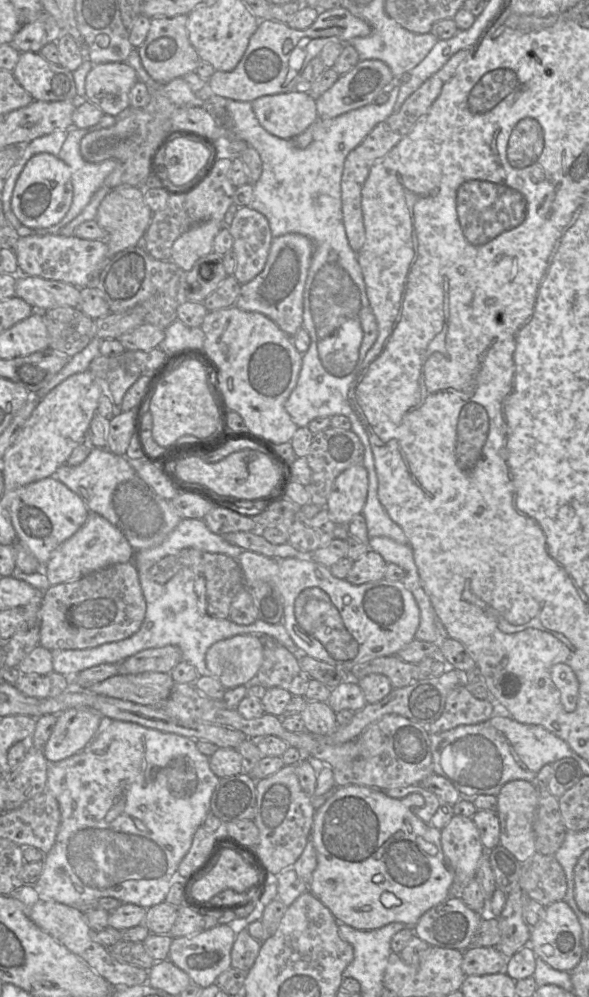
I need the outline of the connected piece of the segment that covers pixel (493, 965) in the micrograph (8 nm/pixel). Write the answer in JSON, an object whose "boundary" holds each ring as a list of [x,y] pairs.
{"boundary":[[[468,947],[463,951],[461,968],[466,976],[505,972],[505,958],[496,947]]]}

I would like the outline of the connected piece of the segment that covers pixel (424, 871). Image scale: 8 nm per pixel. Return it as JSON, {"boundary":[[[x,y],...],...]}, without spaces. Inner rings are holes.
{"boundary":[[[347,785],[337,788],[335,794],[315,811],[311,840],[316,853],[316,868],[308,885],[308,890],[330,910],[337,922],[342,922],[357,930],[374,930],[390,923],[403,923],[406,927],[414,927],[426,911],[451,896],[453,871],[443,853],[441,830],[430,823],[425,823],[410,810],[410,807],[421,808],[424,803],[425,800],[419,793],[411,793],[402,799],[396,799],[389,797],[380,789],[361,785]]]}

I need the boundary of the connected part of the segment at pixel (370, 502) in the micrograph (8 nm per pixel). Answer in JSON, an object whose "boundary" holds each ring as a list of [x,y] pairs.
{"boundary":[[[364,452],[364,466],[369,472],[369,488],[362,514],[366,519],[368,536],[370,538],[383,536],[400,544],[408,544],[404,531],[391,519],[379,500],[373,452]]]}

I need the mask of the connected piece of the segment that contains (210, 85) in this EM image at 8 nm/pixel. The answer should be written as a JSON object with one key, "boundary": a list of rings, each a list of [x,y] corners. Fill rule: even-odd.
{"boundary":[[[343,7],[320,11],[315,22],[304,30],[293,29],[284,22],[272,19],[260,20],[236,68],[230,72],[215,71],[207,81],[207,92],[236,101],[252,102],[264,95],[293,91],[306,65],[313,58],[319,57],[326,44],[347,44],[351,39],[367,37],[371,32],[367,22]],[[287,40],[293,44],[289,53],[284,51],[284,43]]]}

